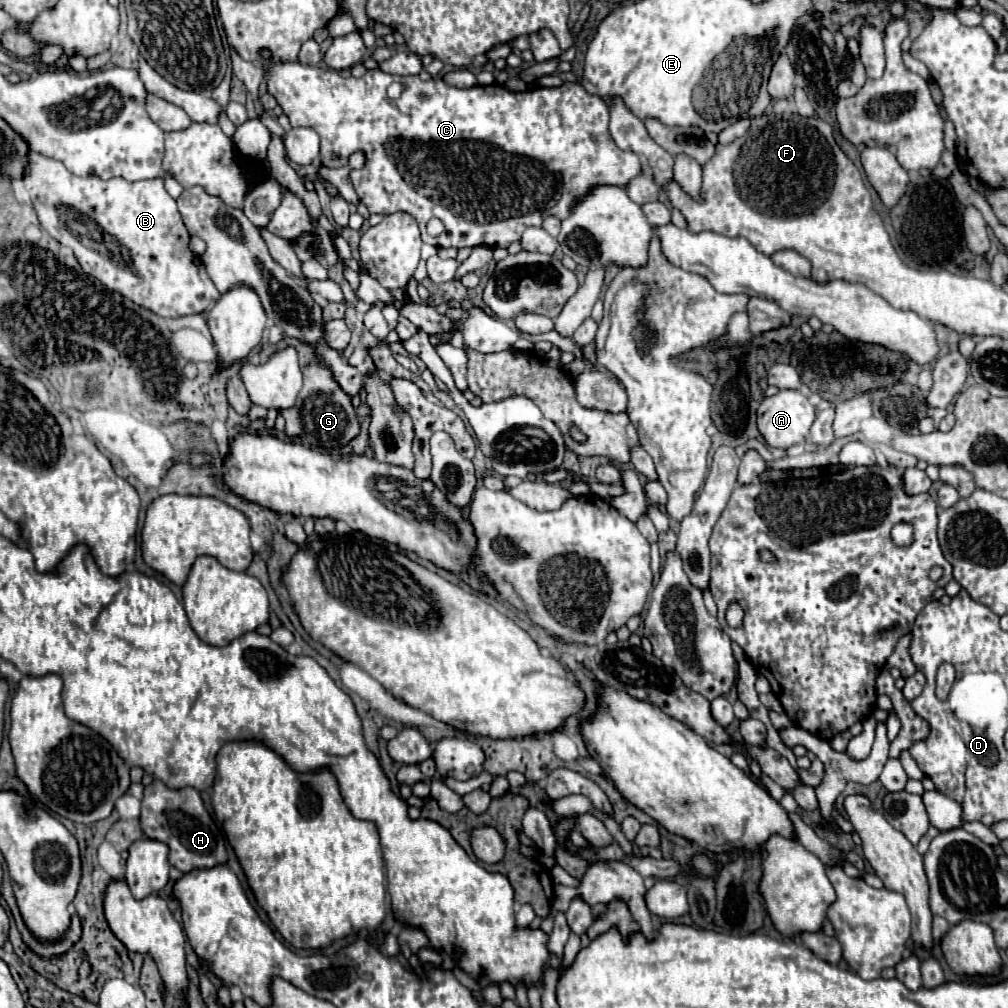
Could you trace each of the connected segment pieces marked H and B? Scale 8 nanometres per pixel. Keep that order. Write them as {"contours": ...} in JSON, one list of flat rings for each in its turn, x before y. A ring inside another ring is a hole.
{"contours":[[[159,779,147,785,145,795,141,799,141,829,147,837,169,845,169,861,181,873,225,865,229,859,223,831,215,825,203,805,199,791,193,787,171,789]],[[31,151,29,169,23,181,29,195,35,195,33,203,43,229,59,243,71,247,83,271,91,277,97,277,103,285,107,285,107,289,121,293,139,307,149,309,161,317,203,313,219,299,219,291,215,289,211,277,207,277,199,257,195,265,195,255,187,247,189,233,181,221,175,199,163,187,163,179,129,183,121,177,109,181,101,181,99,177,77,177,67,171,61,161]]]}

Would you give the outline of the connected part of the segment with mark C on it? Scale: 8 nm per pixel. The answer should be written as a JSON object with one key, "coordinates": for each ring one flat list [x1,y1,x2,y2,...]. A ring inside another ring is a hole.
{"coordinates":[[273,63,271,69,267,71,267,91,277,99,277,103,283,107,283,113,289,117,291,127,311,127,317,131,321,137,321,161,327,167,341,167,347,165,349,155,357,149,363,149,369,155,369,161,365,169,361,171,351,171,351,183,355,187,355,193,359,199,367,205,369,213,379,213,379,215,389,215,395,211,407,211,411,213,419,227,421,227,421,237,425,243,435,245,435,247,477,247,477,245,489,245,489,247,507,247,509,243,517,241,521,233,529,225,541,225,545,217,555,215,559,219,565,219,569,215,569,205,585,195,591,187,595,185,619,185,625,187,633,177,641,173,641,161,633,151,623,151,611,141,609,135,609,109,605,101,597,95,591,95,583,89,581,83,563,83,561,87,537,87,537,89,527,89,523,93,513,93,503,85,475,85,469,89,459,89,459,87,449,87,443,83,441,77,433,77,429,81,421,81,417,75,413,77,399,77,399,75,389,75,383,73,381,69,369,69,363,77,341,77,333,69,323,69,323,67,311,67,311,65,301,65,301,63],[399,81,405,85,405,91,401,93,399,99,389,99,387,97,387,87],[431,217,439,217,445,225,445,231,439,237,429,237,427,235,427,221]]}

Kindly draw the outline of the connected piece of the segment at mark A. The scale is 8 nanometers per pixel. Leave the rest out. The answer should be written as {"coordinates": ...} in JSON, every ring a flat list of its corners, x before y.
{"coordinates":[[793,389,793,391,779,391,773,397,765,397,763,403,757,409,757,427,763,435,763,439,767,441,769,447,777,447,777,449,787,449,791,445,799,445,807,439,811,423,815,419,815,407,809,403,809,399]]}

